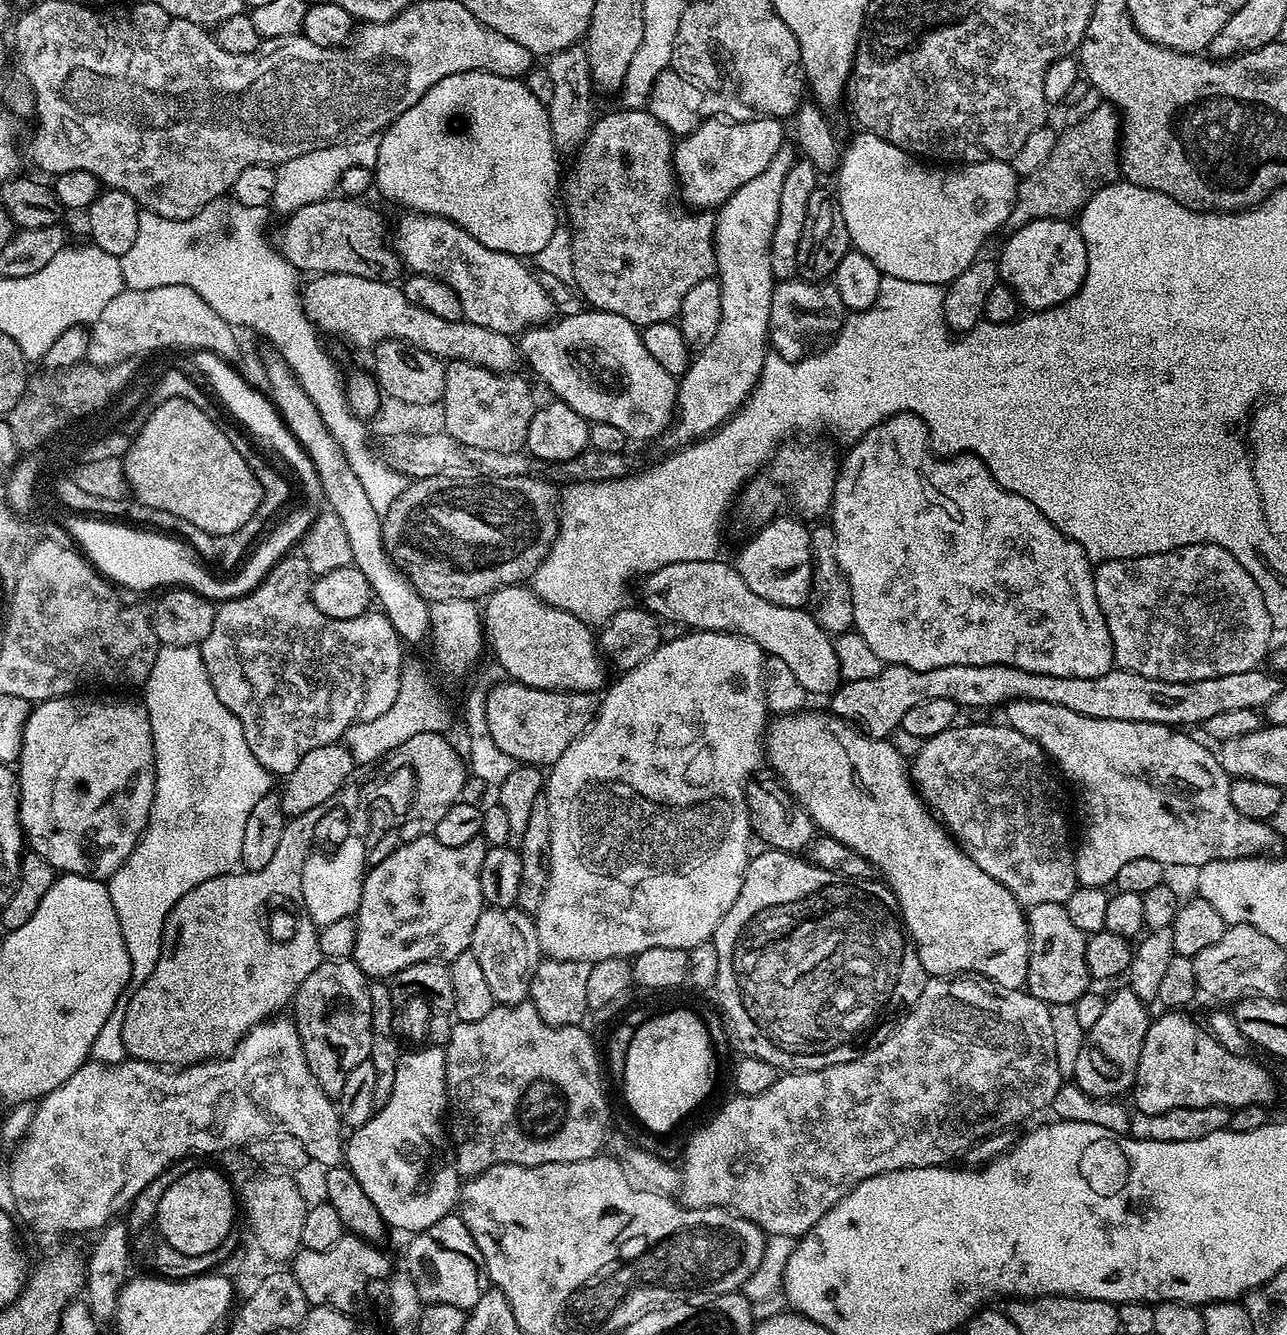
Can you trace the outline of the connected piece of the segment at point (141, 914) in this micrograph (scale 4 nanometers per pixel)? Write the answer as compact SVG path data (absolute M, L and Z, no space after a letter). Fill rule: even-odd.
M161 647L158 658L154 662L154 670L150 670L150 678L142 685L143 692L142 703L150 718L152 745L154 746L154 758L156 759L154 802L150 810L148 825L144 828L144 832L136 844L136 849L126 858L126 862L122 866L118 866L115 874L108 877L106 881L110 902L114 902L114 914L118 914L118 922L122 926L122 938L126 942L126 950L130 954L130 962L132 963L131 983L136 986L144 984L146 978L150 978L150 974L154 974L154 966L162 952L164 922L168 919L170 910L174 910L176 903L190 890L194 890L194 886L198 886L215 876L227 876L229 872L233 871L240 864L242 838L246 834L246 822L250 818L250 810L254 810L254 805L260 798L269 795L273 791L272 783L274 783L272 773L264 769L262 762L258 762L258 758L250 750L250 746L246 742L246 734L242 730L242 721L234 714L230 714L230 710L226 710L226 706L222 706L222 702L218 702L218 694L214 694L214 686L210 686L208 675L206 674L206 666L202 662L202 654L199 647Z

